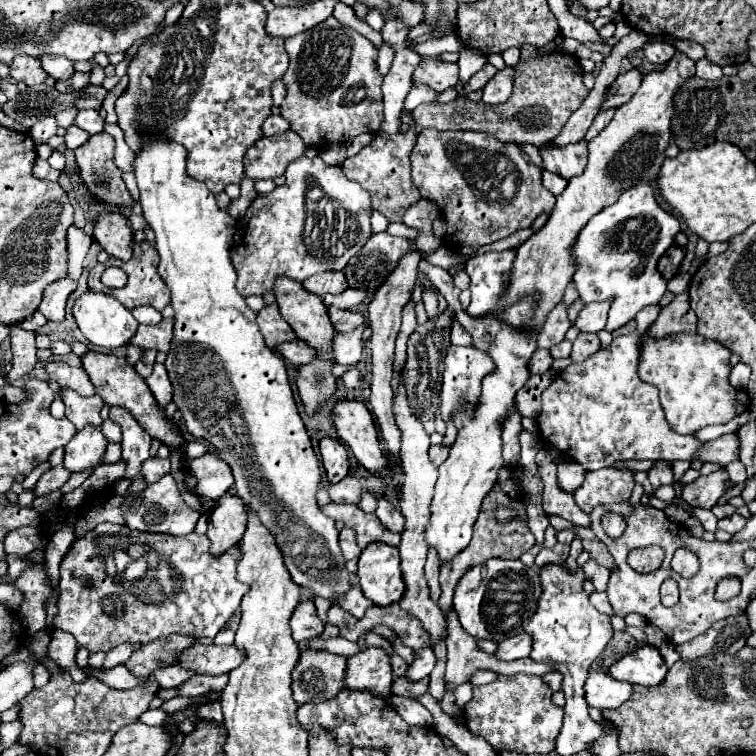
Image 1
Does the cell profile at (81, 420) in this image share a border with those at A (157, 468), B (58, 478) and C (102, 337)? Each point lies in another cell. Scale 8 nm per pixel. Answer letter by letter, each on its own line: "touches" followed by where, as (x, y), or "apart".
A: apart
B: apart
C: apart

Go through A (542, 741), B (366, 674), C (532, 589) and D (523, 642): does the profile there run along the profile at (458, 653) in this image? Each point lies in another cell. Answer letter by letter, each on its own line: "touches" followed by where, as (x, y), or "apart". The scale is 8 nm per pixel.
A: touches (520, 673)
B: apart
C: touches (463, 626)
D: touches (509, 660)

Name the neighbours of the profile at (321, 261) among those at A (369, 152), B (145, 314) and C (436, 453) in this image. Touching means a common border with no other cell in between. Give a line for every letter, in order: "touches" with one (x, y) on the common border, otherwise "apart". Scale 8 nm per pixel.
A: touches (359, 185)
B: apart
C: apart

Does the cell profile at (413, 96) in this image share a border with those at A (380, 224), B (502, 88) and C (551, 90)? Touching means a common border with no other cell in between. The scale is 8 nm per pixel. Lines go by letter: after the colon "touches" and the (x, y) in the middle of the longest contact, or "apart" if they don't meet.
A: apart
B: apart
C: touches (424, 104)

